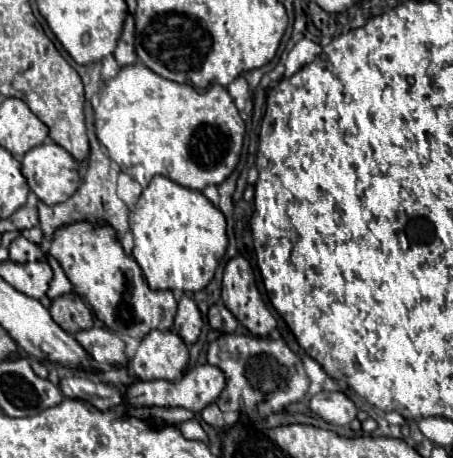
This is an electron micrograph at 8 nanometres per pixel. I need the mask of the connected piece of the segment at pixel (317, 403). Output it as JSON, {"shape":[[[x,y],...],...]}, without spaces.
{"shape":[[[321,391],[313,395],[311,409],[331,425],[349,425],[357,417],[355,403],[341,391]]]}

